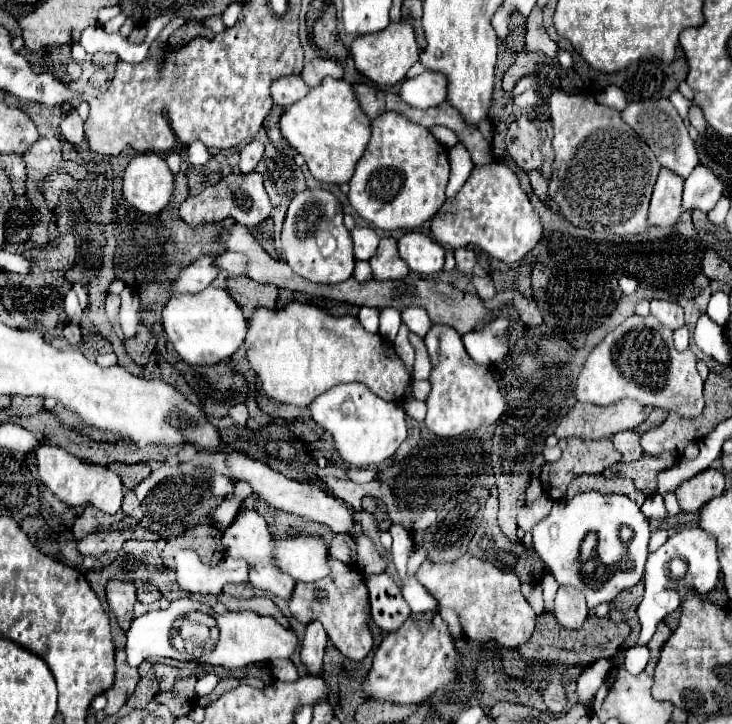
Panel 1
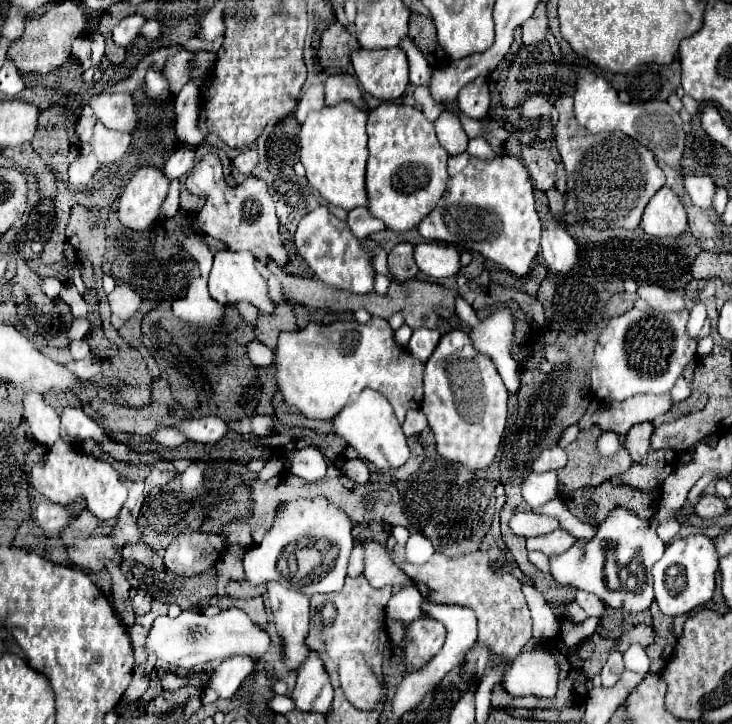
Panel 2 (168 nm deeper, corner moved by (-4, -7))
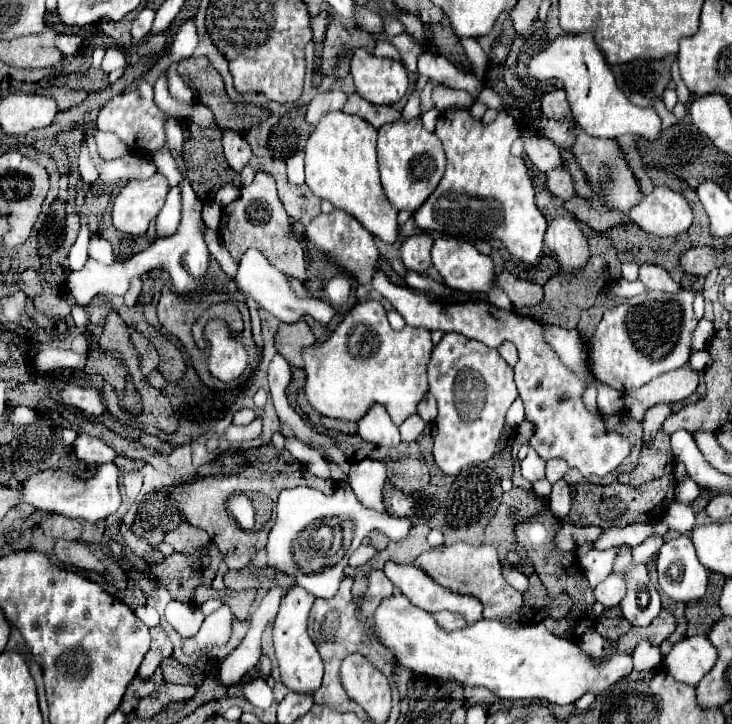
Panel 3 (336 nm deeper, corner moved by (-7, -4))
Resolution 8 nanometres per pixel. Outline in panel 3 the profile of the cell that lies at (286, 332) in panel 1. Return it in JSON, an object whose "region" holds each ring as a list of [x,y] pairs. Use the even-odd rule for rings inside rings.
{"region":[[[375,299],[359,301],[339,323],[335,333],[321,345],[313,345],[303,351],[305,361],[305,395],[309,403],[325,417],[341,419],[341,421],[359,421],[375,403],[383,405],[391,415],[395,425],[401,425],[407,417],[417,413],[419,401],[425,397],[427,389],[427,363],[433,351],[431,331],[425,327],[403,327],[395,331],[385,315],[385,309]]]}

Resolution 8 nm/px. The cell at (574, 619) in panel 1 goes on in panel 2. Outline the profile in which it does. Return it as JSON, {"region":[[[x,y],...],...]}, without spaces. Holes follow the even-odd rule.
{"region":[[[578,590],[574,596],[574,602],[578,602],[578,606],[586,612],[586,616],[600,616],[604,612],[604,606],[600,604],[600,600],[584,590]]]}

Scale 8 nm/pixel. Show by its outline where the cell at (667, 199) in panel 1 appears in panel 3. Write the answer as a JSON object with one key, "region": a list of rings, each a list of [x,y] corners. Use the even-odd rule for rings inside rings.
{"region":[[[655,187],[639,205],[629,211],[629,217],[647,233],[669,237],[689,229],[693,221],[693,209],[681,193],[671,191],[669,187]]]}

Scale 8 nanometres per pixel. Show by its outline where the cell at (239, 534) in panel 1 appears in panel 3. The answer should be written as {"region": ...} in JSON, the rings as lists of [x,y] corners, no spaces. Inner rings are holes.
{"region":[[[295,585],[281,601],[281,609],[277,613],[275,619],[275,627],[273,627],[273,641],[275,641],[275,653],[277,653],[277,661],[279,661],[279,669],[281,669],[281,681],[289,687],[289,691],[295,693],[315,693],[321,685],[321,677],[323,677],[323,663],[321,657],[311,641],[311,637],[307,635],[307,619],[309,619],[309,611],[315,603],[315,595],[311,595],[309,591],[305,591],[303,587]]]}

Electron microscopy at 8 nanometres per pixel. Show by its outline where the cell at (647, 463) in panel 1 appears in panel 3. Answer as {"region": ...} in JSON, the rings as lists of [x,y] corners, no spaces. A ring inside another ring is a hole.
{"region":[[[659,431],[655,441],[651,445],[645,445],[649,449],[643,449],[639,465],[631,473],[625,473],[625,477],[627,477],[625,483],[641,485],[641,483],[651,481],[655,477],[663,477],[663,475],[671,475],[673,473],[675,459],[673,459],[673,453],[671,453],[667,437],[669,435]]]}

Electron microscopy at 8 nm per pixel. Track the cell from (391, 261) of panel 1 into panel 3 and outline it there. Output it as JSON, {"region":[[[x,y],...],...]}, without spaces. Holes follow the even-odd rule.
{"region":[[[413,235],[401,245],[403,265],[411,271],[423,273],[431,265],[431,247],[433,239],[429,235]]]}

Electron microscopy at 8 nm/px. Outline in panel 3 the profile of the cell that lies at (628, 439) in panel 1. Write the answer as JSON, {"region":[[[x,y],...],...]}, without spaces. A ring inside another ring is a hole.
{"region":[[[661,403],[661,405],[653,405],[643,419],[643,441],[651,443],[653,437],[657,435],[657,431],[661,429],[665,417],[671,415],[671,405],[669,403]]]}

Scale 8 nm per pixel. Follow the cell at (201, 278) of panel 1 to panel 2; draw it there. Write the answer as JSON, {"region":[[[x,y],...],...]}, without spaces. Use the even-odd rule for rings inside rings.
{"region":[[[218,252],[214,256],[208,290],[222,304],[248,300],[260,312],[272,312],[274,308],[274,302],[266,294],[266,282],[258,274],[250,252]]]}

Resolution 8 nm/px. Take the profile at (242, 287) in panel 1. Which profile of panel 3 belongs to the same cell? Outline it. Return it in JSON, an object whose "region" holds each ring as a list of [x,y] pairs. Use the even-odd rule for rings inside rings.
{"region":[[[305,321],[291,323],[291,325],[283,323],[275,337],[275,345],[277,345],[277,351],[287,359],[289,365],[303,367],[301,353],[305,347],[315,345],[315,337]]]}

